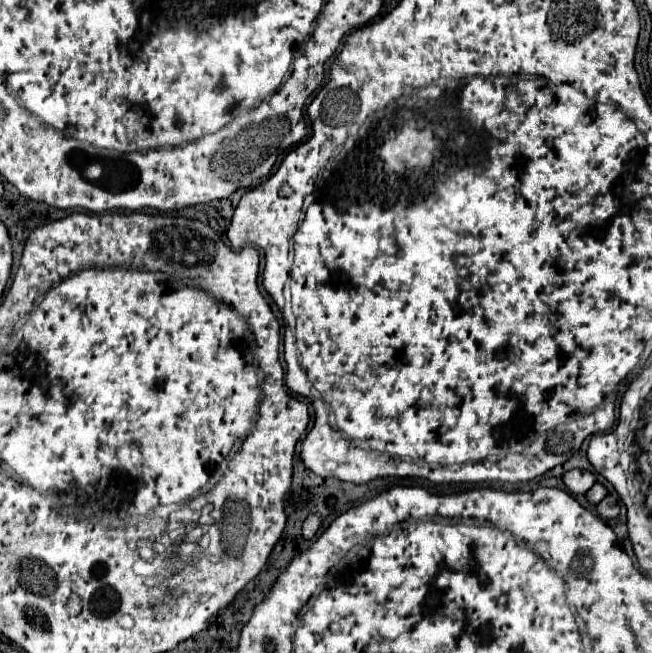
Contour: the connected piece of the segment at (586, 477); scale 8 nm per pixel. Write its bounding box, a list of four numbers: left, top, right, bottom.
[562,470,596,494]

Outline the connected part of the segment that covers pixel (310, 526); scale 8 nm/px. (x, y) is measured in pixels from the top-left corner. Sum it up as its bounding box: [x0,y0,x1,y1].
[302,514,320,540]

